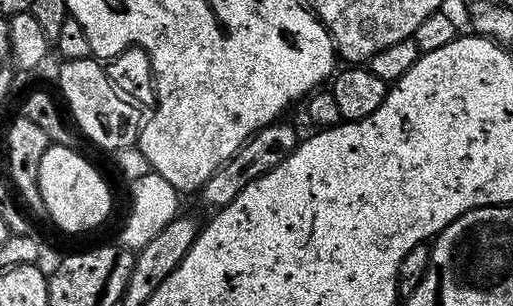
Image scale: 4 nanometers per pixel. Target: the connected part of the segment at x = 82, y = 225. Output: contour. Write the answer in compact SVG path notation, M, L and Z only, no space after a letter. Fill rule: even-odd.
M53 143L47 148L45 159L41 159L39 186L45 213L63 233L91 233L101 228L111 213L111 189L102 171L71 145Z

